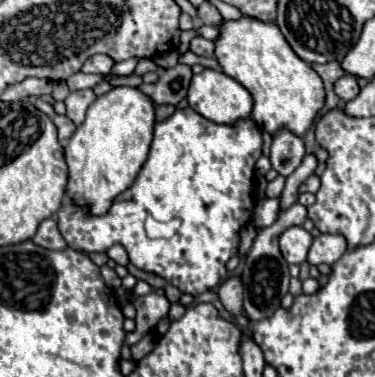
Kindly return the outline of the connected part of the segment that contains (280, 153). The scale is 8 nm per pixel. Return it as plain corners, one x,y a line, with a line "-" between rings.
280,131
278,135
274,135
274,141
272,141
272,151
270,151
272,169
288,177
304,159
304,153
306,149
300,137
288,131

